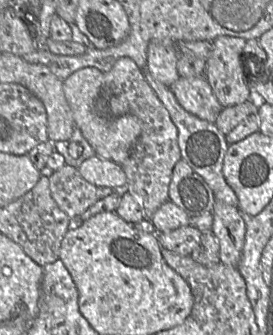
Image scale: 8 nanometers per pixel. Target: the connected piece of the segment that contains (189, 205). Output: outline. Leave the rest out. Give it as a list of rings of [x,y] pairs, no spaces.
[[[179,160],[173,168],[168,199],[190,218],[212,212],[216,203],[207,182],[183,160]]]

